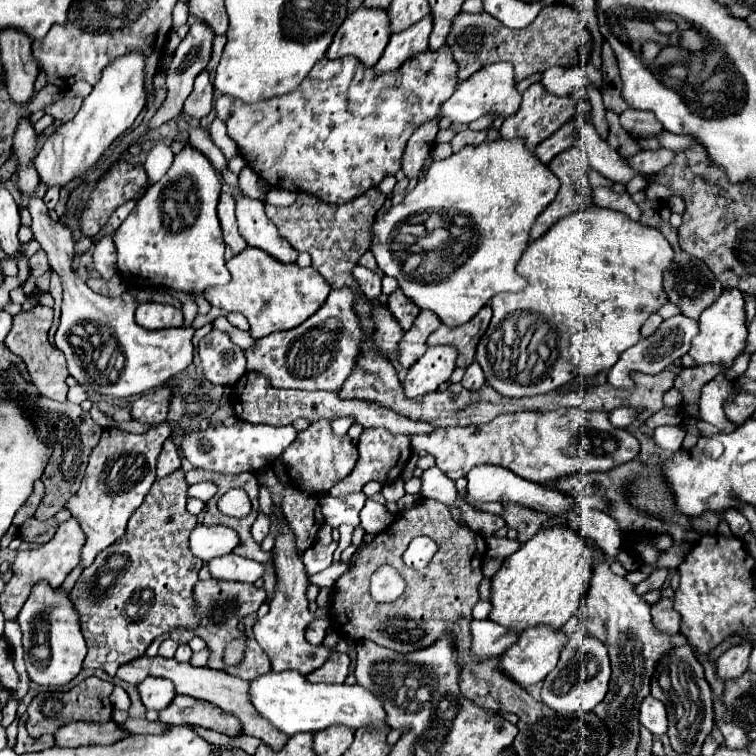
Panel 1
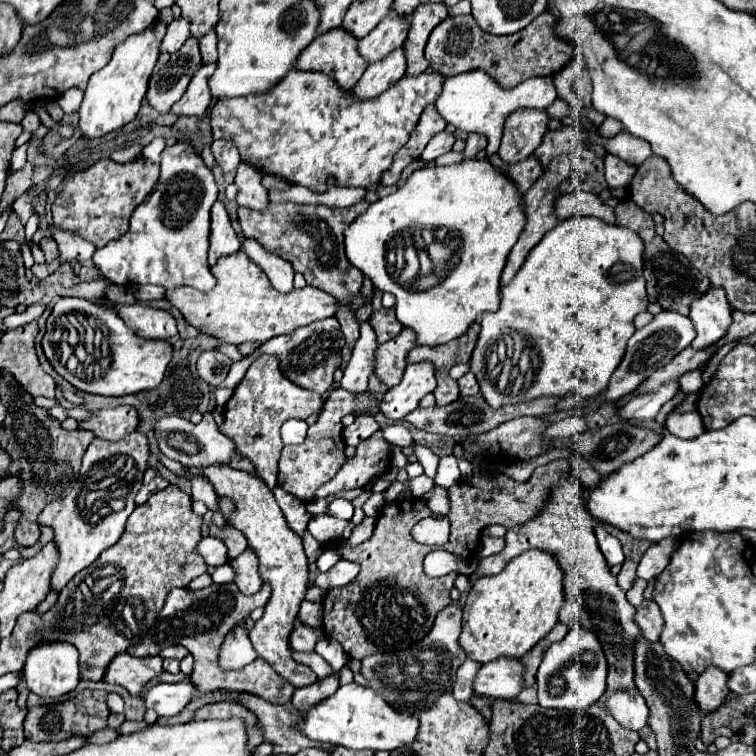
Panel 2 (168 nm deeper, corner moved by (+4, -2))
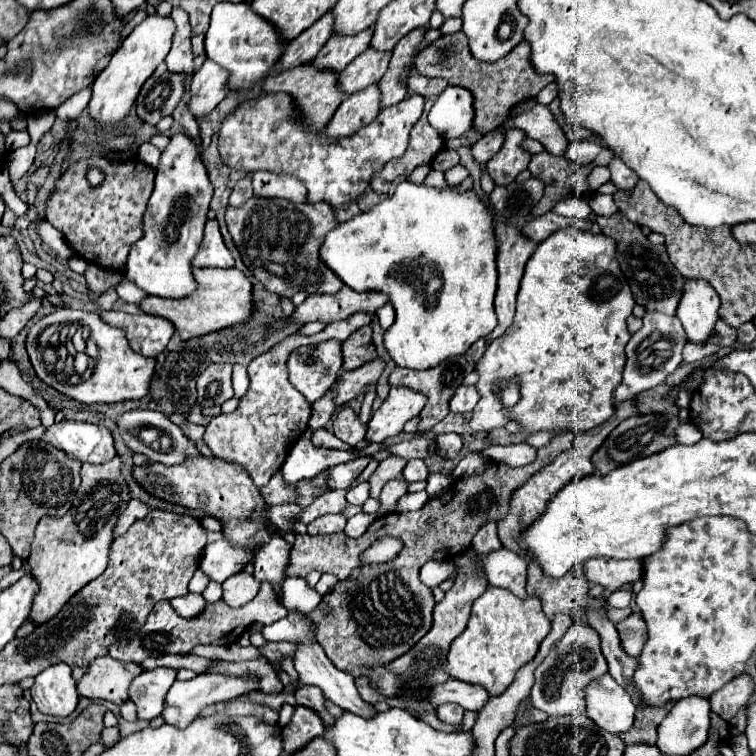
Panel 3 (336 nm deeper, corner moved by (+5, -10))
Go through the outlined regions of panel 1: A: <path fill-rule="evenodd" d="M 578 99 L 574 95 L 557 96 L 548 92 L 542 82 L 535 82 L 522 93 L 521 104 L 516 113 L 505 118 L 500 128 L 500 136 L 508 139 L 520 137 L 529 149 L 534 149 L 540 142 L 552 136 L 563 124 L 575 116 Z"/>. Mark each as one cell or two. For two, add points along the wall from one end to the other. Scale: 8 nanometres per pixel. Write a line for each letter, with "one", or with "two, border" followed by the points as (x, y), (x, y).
A: one

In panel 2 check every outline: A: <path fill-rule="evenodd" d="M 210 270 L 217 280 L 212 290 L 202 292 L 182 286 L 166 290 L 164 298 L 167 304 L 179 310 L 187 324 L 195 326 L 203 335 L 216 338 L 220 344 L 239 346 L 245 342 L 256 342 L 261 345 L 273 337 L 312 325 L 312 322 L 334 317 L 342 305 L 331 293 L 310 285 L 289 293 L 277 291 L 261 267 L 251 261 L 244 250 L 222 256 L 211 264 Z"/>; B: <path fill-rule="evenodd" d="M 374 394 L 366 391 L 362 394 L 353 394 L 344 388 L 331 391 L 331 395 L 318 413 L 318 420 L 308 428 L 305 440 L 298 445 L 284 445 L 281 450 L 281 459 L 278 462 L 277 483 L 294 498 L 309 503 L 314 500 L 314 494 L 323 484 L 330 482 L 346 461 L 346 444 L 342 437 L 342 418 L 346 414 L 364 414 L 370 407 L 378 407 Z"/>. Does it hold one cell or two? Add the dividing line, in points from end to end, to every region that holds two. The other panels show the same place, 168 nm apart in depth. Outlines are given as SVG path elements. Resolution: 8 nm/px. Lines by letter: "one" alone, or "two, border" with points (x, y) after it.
A: one
B: one

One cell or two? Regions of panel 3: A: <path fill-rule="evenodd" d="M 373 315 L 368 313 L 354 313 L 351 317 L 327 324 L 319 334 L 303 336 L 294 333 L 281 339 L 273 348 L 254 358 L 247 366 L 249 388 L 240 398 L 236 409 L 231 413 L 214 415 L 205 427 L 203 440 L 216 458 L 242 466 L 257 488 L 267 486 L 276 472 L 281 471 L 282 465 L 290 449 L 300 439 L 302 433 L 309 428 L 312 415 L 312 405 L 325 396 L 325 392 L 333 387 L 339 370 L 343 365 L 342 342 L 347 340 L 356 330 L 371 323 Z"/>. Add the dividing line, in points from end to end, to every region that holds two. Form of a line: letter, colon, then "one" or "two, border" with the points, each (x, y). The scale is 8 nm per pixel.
A: two, border (341, 343), (328, 338), (304, 344), (285, 360), (288, 380), (310, 404)

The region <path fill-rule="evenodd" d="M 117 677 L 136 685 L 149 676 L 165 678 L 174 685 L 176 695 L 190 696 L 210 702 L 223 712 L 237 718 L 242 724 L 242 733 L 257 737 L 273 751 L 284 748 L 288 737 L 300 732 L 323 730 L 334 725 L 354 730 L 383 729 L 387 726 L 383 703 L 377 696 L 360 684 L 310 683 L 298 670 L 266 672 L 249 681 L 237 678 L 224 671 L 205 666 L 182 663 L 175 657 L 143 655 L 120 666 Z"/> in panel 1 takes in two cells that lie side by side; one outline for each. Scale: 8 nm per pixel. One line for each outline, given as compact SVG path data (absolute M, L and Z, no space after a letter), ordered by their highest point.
M143 655L136 658L128 664L120 666L116 673L117 677L125 682L136 685L149 676L165 678L170 680L174 685L176 695L190 696L190 698L197 698L197 700L204 700L210 702L215 706L221 708L223 712L230 714L237 718L242 724L242 733L257 737L262 740L262 743L267 744L273 751L284 748L288 740L288 736L280 732L273 724L270 724L267 719L257 713L248 693L248 681L237 678L224 671L217 671L216 669L205 666L192 666L190 662L182 663L177 661L175 657L161 657Z
M298 670L270 671L249 680L248 693L257 713L288 737L300 732L316 733L334 725L354 730L387 726L383 703L357 683L310 683Z

